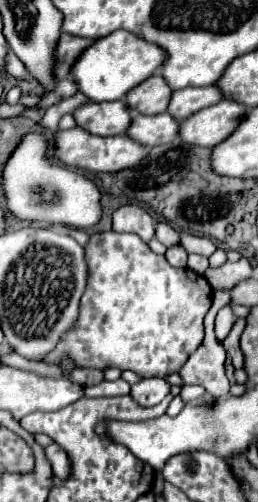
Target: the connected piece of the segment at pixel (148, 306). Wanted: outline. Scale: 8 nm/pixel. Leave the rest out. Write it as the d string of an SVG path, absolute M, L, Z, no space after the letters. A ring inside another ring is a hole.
M94 233L86 245L86 261L90 277L80 319L46 363L56 365L60 355L68 353L78 367L132 369L138 375L146 373L142 377L178 373L204 341L204 317L212 305L207 279L186 267L172 267L132 233Z

